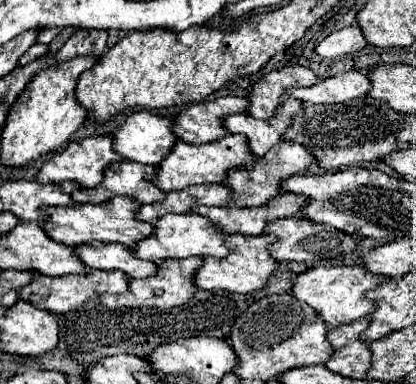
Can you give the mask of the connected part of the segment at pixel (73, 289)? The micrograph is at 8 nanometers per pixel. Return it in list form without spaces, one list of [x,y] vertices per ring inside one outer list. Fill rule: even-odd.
[[[87,271],[85,275],[63,275],[63,277],[45,277],[35,275],[29,285],[19,289],[19,299],[29,301],[35,307],[41,307],[49,313],[67,313],[83,307],[87,301],[95,299],[101,293],[125,293],[129,277],[121,271]]]

